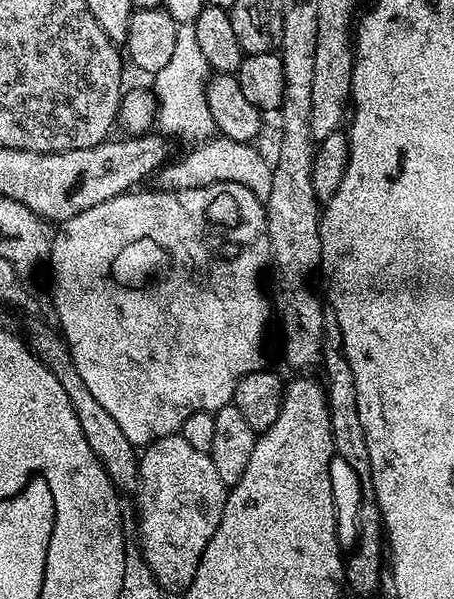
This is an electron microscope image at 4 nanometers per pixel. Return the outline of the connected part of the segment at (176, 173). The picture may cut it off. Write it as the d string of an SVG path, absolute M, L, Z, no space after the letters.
M217 135L215 138L193 147L196 149L188 153L182 160L176 162L174 160L166 164L155 177L155 187L165 192L177 192L178 190L210 186L218 182L238 182L238 186L246 186L246 190L250 190L254 195L266 198L270 194L272 164L269 157L267 160L258 149L252 147L256 146Z

